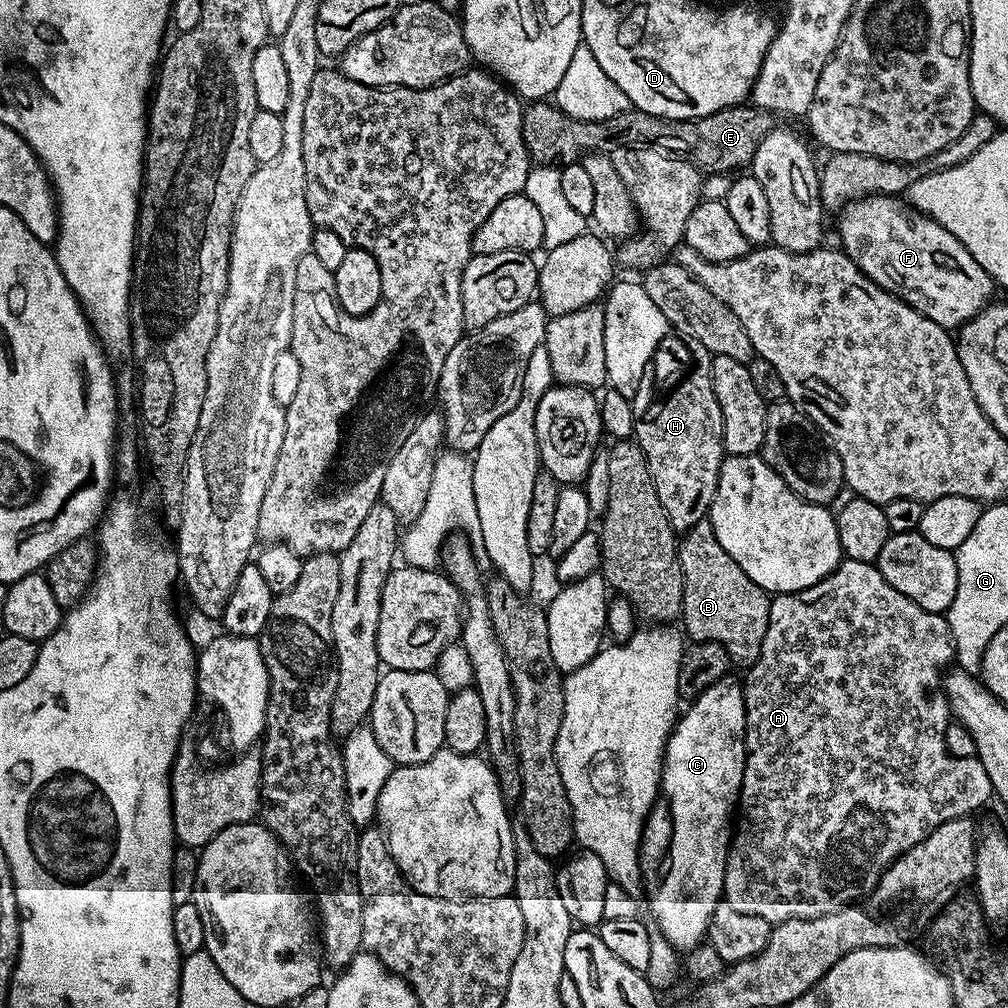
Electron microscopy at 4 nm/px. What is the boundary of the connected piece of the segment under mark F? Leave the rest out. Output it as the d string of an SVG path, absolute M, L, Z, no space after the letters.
M868 196L864 200L853 200L847 208L839 213L838 219L840 221L837 222L836 228L840 231L839 247L854 261L858 270L862 270L862 274L866 274L866 278L873 280L882 290L886 290L892 296L897 296L902 303L909 304L911 308L918 310L918 314L930 318L930 322L938 322L938 326L949 330L959 329L961 324L964 324L970 318L974 318L993 299L994 281L988 277L986 270L982 270L982 266L978 266L978 262L974 262L970 250L966 250L966 246L962 246L962 242L958 242L958 238L954 238L954 234L950 234L950 230L938 226L938 222L932 221L930 224L924 224L924 216L909 207L903 199L894 196Z

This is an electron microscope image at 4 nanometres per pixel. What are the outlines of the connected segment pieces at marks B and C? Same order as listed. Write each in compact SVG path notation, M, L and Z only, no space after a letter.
M707 518L690 526L690 530L679 537L678 551L684 579L684 597L680 607L683 631L689 637L692 635L693 641L721 644L733 665L750 666L758 662L770 618L772 600L769 593L757 586L746 570L742 570L726 550L722 550L722 542L718 542L718 534L714 534L712 521Z
M725 678L716 684L711 684L701 696L696 697L687 705L688 713L681 715L676 721L675 728L668 736L668 745L664 751L664 769L660 775L660 795L656 798L656 805L652 807L652 815L644 824L644 833L640 839L640 874L642 888L648 891L648 908L656 919L655 927L663 934L672 947L677 950L697 948L705 943L708 935L708 923L714 910L720 903L724 894L724 879L726 878L726 862L728 861L728 847L732 844L734 835L734 809L740 802L740 787L746 770L746 706L744 705L744 690L739 683L731 684L731 679Z

